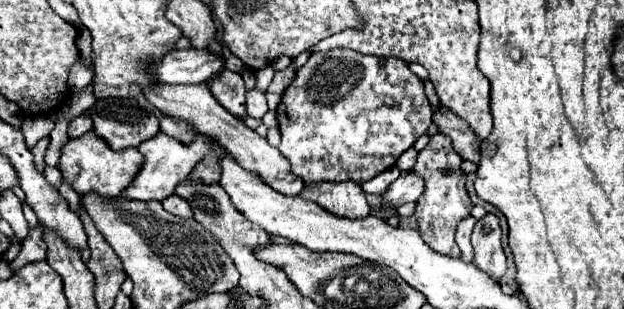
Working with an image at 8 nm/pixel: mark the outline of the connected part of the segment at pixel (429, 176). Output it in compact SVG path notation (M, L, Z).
M437 133L429 139L427 147L423 151L419 151L417 163L409 171L409 173L417 173L425 183L425 193L419 197L417 209L415 209L417 231L427 241L429 247L433 247L437 253L449 255L449 257L461 255L461 251L455 243L455 229L457 229L459 221L469 217L469 213L473 209L473 203L465 189L465 173L461 169L461 163L463 163L463 159L451 147L449 137L443 137L443 133Z

